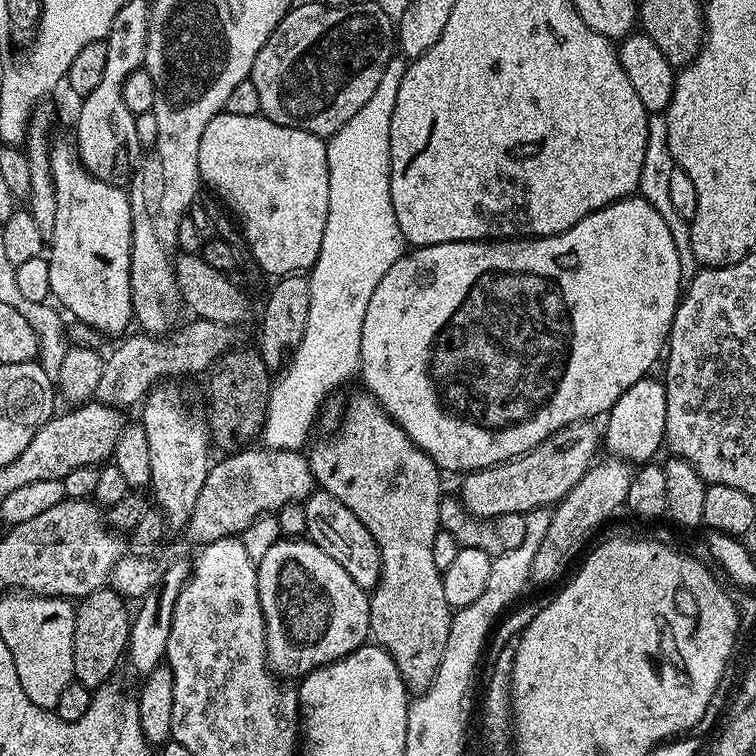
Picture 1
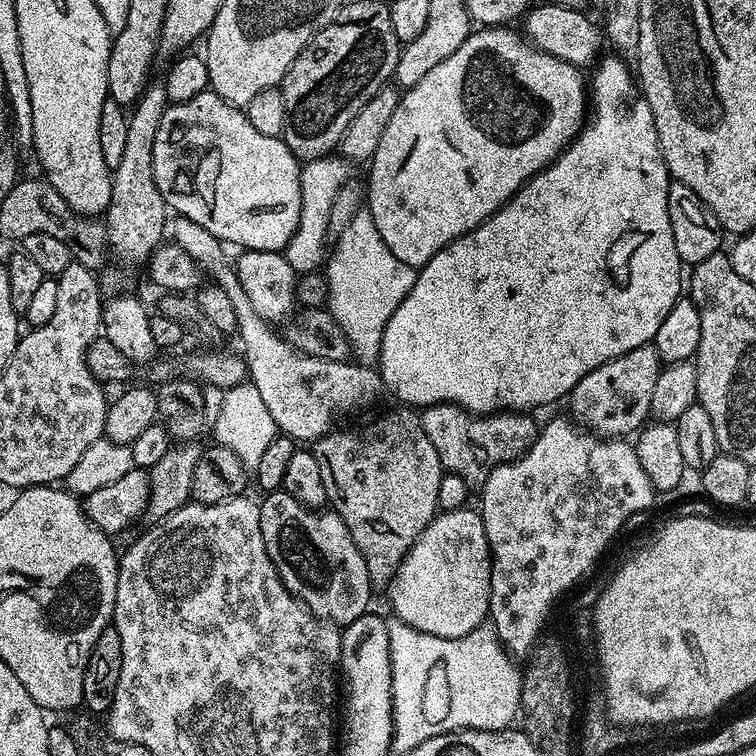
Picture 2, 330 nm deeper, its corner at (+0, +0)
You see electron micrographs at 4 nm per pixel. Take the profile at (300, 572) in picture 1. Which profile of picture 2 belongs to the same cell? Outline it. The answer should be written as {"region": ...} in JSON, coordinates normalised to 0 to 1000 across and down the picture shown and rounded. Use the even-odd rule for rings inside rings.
{"region":[[[381,648],[360,649],[348,659],[351,661],[343,663],[347,717],[352,717],[352,733],[357,733],[357,743],[362,743],[378,780],[384,780],[386,788],[437,825],[459,828],[475,815],[483,813],[495,787],[492,766],[484,754],[484,743],[474,722],[468,722],[468,712],[463,712],[463,701],[455,694],[450,681],[438,675],[406,672]]]}

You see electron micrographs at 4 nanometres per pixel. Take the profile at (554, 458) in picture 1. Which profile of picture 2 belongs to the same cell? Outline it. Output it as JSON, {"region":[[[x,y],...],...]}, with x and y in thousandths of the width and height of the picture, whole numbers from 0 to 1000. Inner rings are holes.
{"region":[[[866,454],[843,455],[839,463],[833,463],[825,471],[812,474],[786,489],[780,489],[780,495],[775,495],[775,500],[770,500],[765,505],[765,511],[759,511],[759,516],[754,520],[758,545],[755,549],[774,567],[786,569],[788,575],[795,579],[831,579],[845,573],[858,554],[865,526],[865,511],[870,507],[874,485],[876,478]]]}

